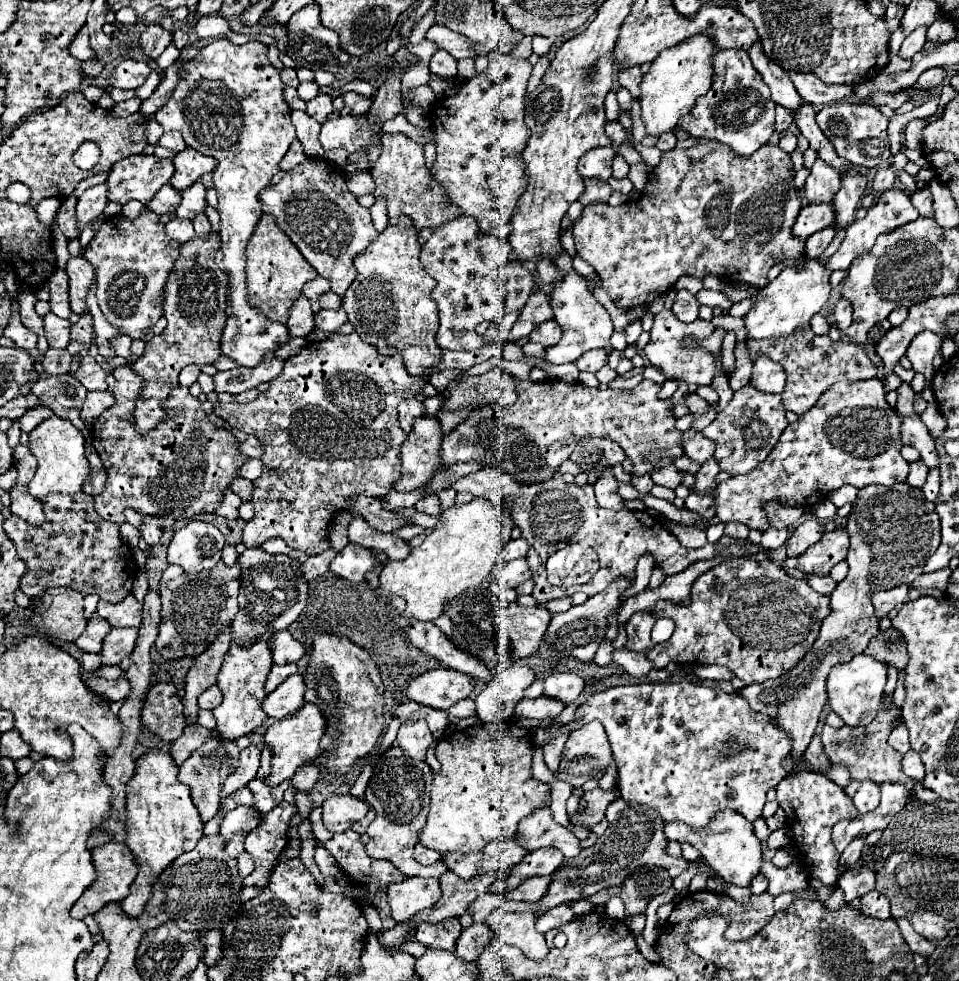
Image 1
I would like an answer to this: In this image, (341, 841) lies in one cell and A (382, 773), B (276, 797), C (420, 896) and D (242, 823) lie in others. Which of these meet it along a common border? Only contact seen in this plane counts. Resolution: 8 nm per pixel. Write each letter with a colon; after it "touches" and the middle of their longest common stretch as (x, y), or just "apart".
A: touches (383, 859)
B: apart
C: touches (387, 900)
D: apart

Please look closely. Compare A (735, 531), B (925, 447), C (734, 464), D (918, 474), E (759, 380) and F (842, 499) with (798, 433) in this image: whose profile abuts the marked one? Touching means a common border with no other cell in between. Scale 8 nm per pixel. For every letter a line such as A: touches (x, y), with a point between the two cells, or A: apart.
A: touches (739, 523)
B: touches (900, 428)
C: touches (766, 455)
D: touches (908, 473)
E: apart
F: touches (843, 486)

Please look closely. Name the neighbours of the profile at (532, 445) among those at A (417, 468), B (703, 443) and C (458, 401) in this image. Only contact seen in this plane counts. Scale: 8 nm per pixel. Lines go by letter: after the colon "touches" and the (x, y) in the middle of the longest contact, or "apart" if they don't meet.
A: touches (440, 451)
B: touches (681, 444)
C: touches (499, 404)

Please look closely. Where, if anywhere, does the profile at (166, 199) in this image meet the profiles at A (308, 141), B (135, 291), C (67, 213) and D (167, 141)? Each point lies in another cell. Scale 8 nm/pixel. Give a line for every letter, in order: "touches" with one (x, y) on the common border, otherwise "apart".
A: apart
B: touches (152, 211)
C: apart
D: apart

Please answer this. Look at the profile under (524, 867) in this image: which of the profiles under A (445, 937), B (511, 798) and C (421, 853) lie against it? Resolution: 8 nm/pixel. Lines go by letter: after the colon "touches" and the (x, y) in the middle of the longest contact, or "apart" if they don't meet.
A: apart
B: apart
C: apart

